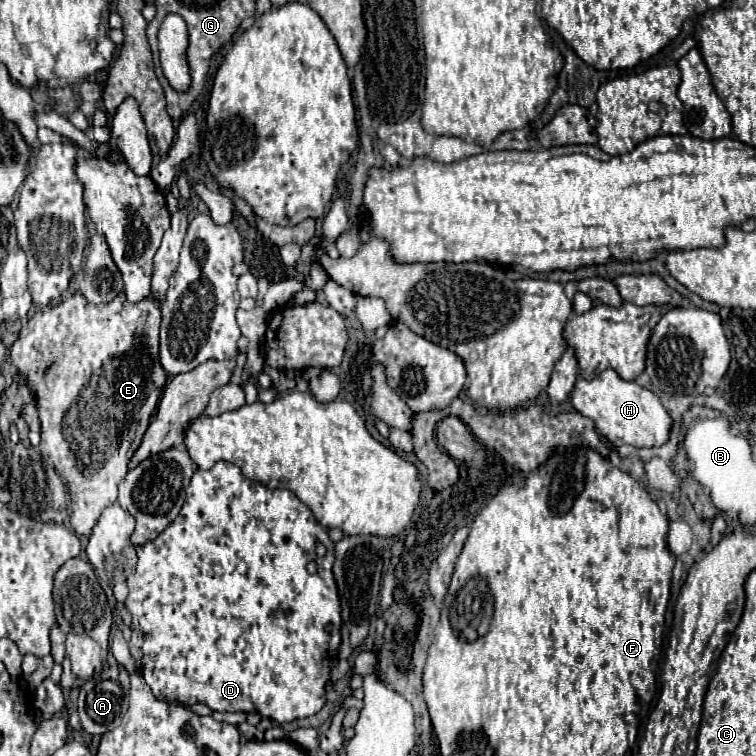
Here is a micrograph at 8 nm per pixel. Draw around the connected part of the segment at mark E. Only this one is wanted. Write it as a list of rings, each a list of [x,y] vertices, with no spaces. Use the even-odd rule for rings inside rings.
[[[77,291],[71,297],[67,297],[65,301],[61,301],[59,305],[37,311],[21,327],[17,341],[11,345],[11,363],[25,377],[31,393],[35,395],[35,403],[37,403],[37,409],[39,409],[39,423],[41,423],[39,451],[41,451],[43,457],[49,457],[53,461],[59,477],[67,481],[67,487],[69,487],[69,493],[71,493],[71,527],[77,535],[89,535],[91,529],[95,527],[101,511],[117,501],[117,483],[121,483],[125,479],[127,463],[129,463],[131,455],[135,453],[135,449],[139,447],[143,433],[149,427],[149,419],[151,419],[151,415],[157,407],[159,397],[161,397],[161,389],[167,383],[167,373],[159,365],[159,323],[161,323],[161,309],[159,309],[159,303],[155,303],[155,299],[151,299],[151,297],[147,297],[139,303],[129,303],[127,297],[123,293],[119,293],[111,303],[93,305],[93,303],[87,303],[87,299]]]

